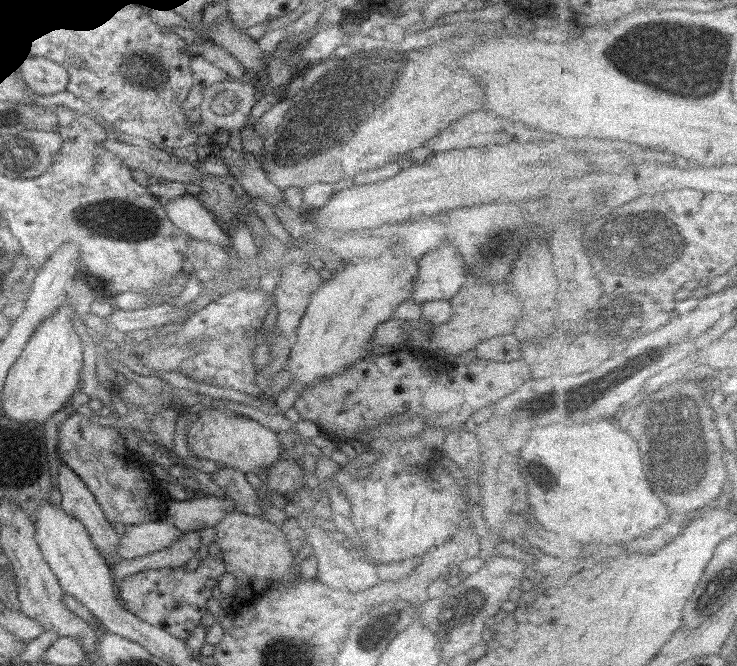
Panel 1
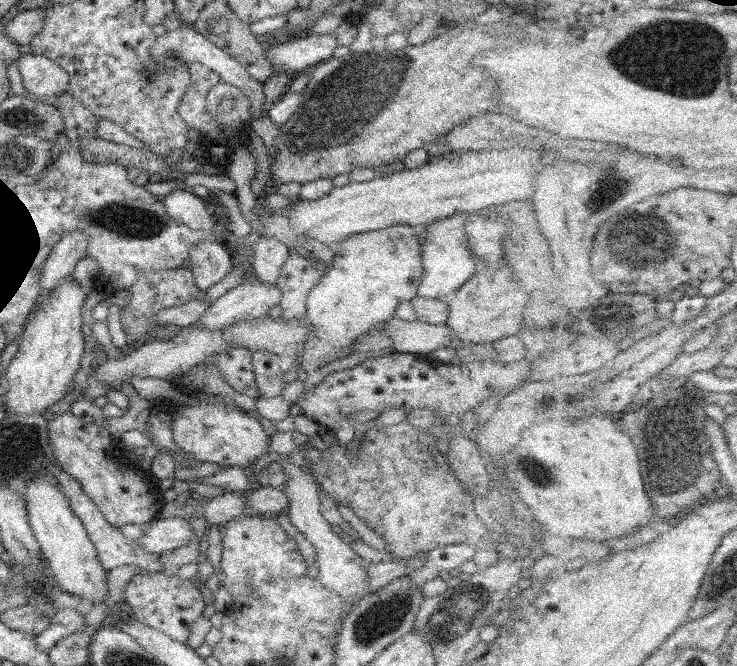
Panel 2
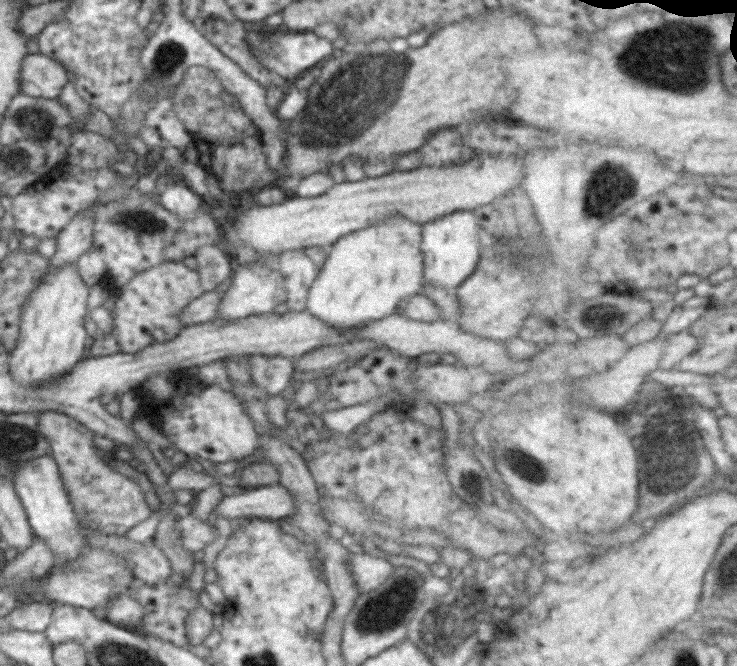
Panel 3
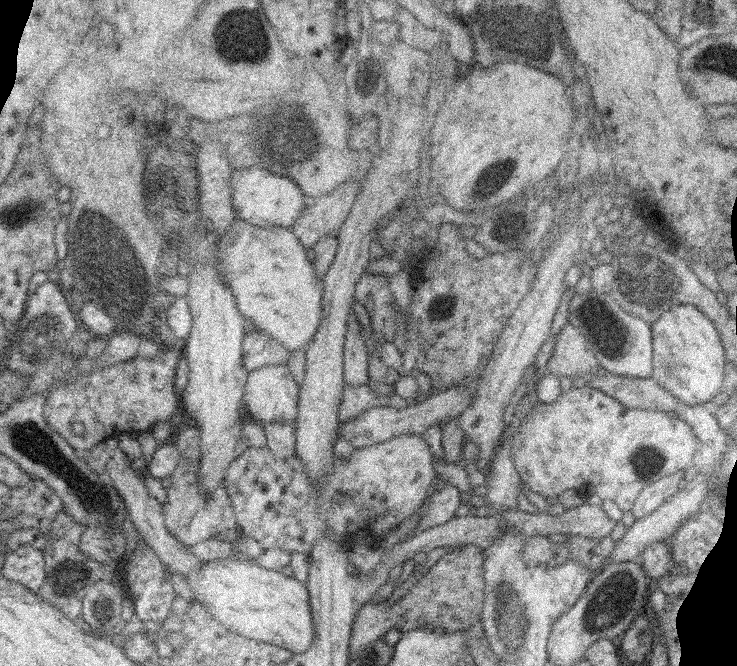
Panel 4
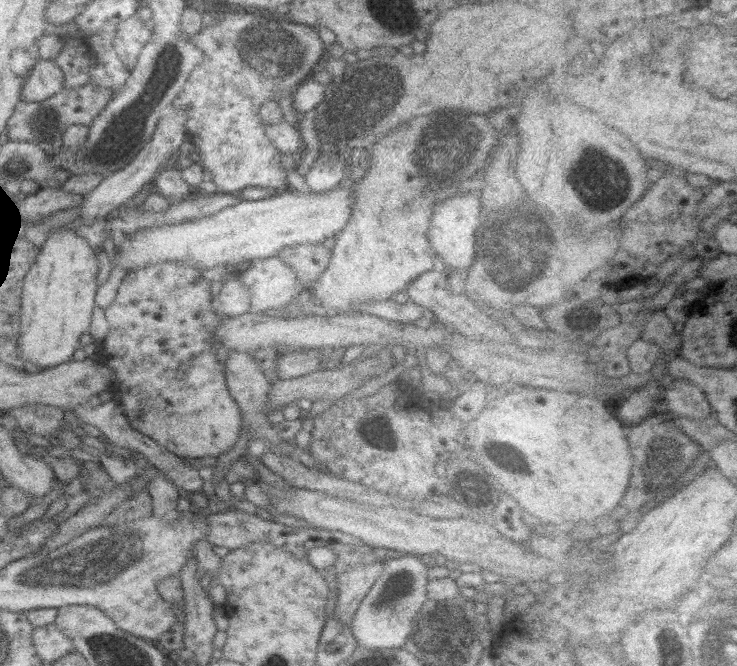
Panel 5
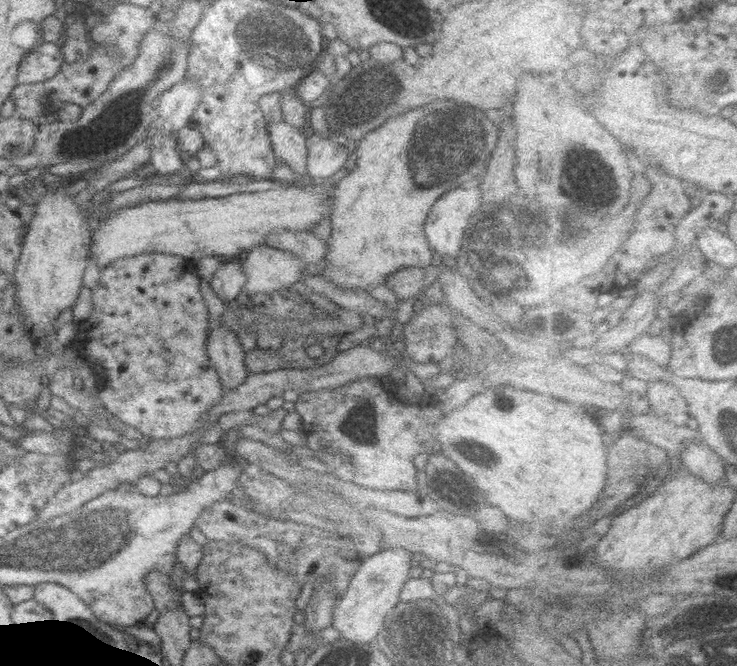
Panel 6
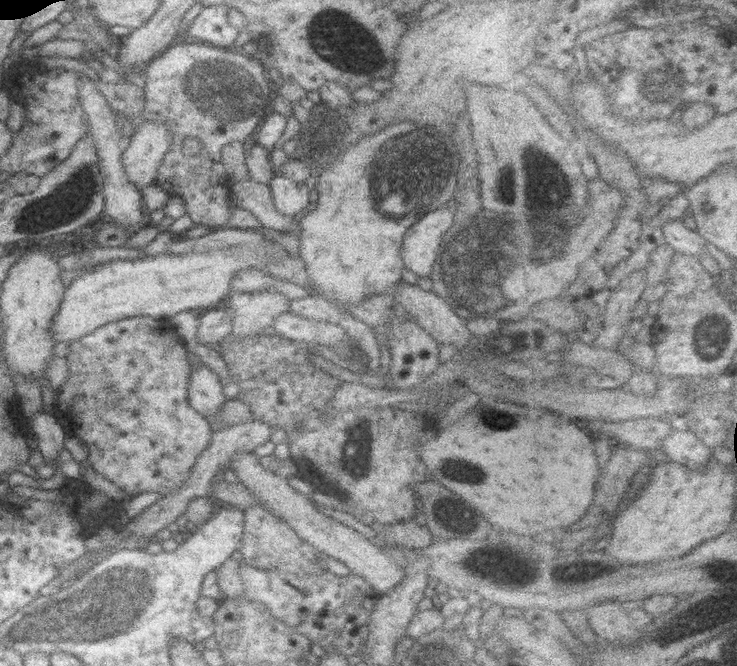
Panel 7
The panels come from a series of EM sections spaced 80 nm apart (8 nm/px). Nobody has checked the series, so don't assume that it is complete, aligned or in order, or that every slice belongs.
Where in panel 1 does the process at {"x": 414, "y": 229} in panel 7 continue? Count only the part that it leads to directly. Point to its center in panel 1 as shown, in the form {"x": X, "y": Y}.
{"x": 441, "y": 274}

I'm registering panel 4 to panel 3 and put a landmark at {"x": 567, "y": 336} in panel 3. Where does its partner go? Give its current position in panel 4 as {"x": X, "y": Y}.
{"x": 380, "y": 104}

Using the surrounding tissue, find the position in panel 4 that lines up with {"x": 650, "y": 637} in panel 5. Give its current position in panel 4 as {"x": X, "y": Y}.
{"x": 692, "y": 81}

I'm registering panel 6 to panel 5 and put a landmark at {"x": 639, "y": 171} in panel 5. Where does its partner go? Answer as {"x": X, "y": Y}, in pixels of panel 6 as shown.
{"x": 634, "y": 179}

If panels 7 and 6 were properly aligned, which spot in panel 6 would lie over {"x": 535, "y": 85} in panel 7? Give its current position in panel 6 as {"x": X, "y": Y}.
{"x": 583, "y": 72}

